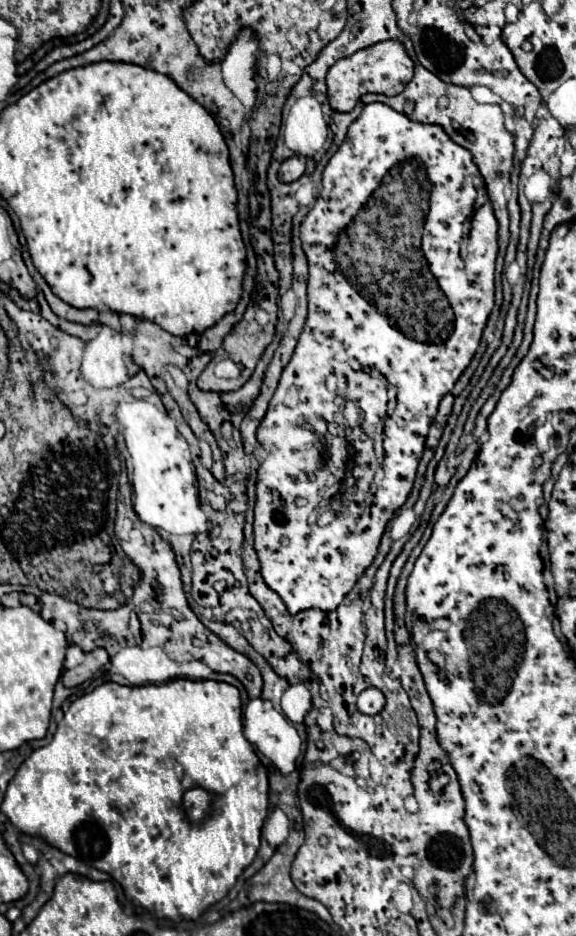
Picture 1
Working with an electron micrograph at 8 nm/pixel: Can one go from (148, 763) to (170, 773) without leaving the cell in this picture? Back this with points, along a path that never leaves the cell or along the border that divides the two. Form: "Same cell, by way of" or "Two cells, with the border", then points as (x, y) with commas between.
Same cell, by way of (158, 769)

